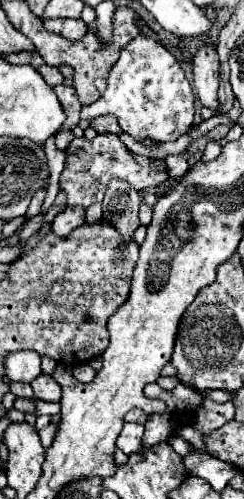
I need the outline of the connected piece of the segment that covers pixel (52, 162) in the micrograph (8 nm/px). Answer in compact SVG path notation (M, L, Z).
M54 137L44 143L44 151L46 151L46 157L48 157L48 165L50 165L50 183L48 183L48 191L46 191L46 199L44 199L42 209L48 209L54 203L54 199L60 191L60 175L64 171L66 155L64 155L64 151L60 151L54 145Z

